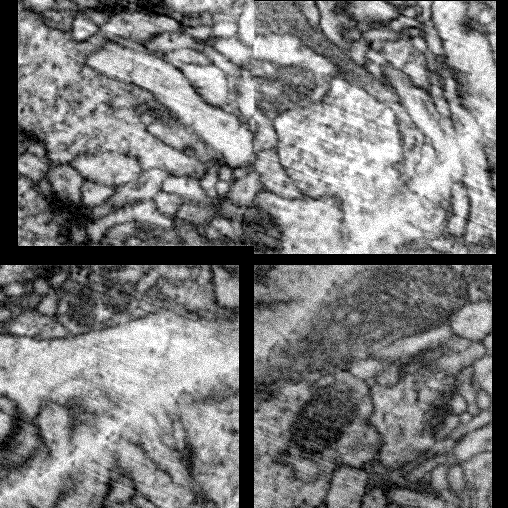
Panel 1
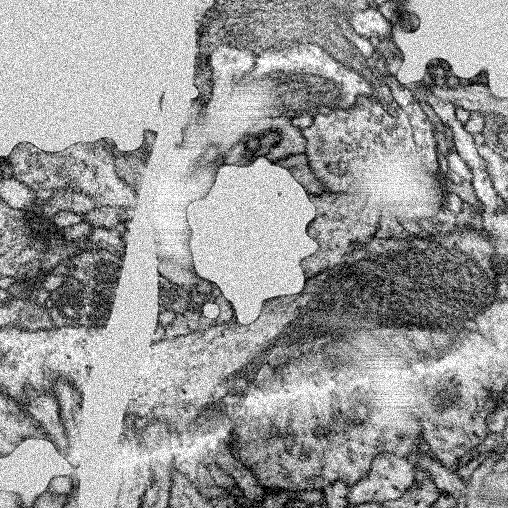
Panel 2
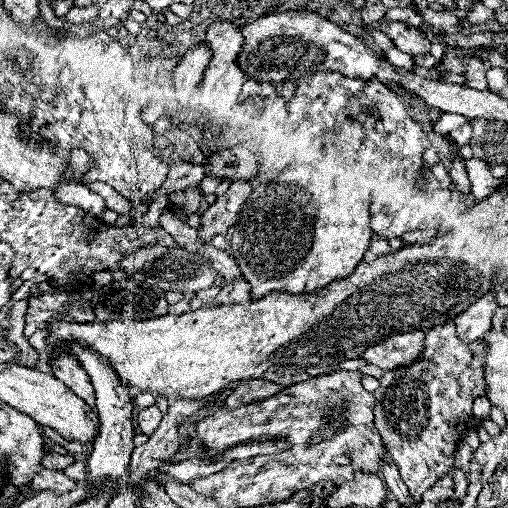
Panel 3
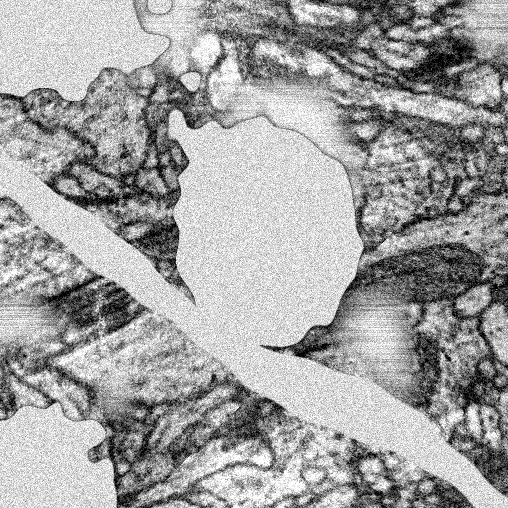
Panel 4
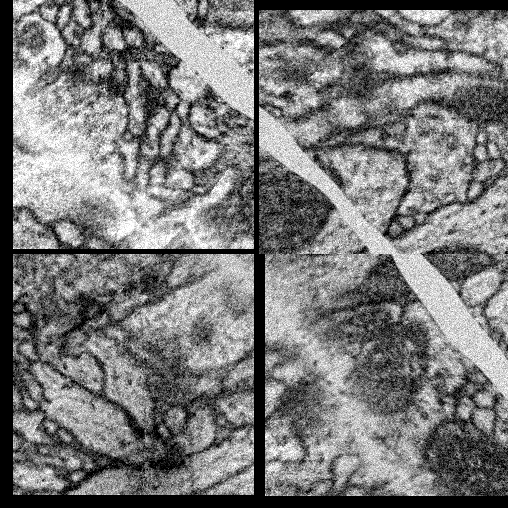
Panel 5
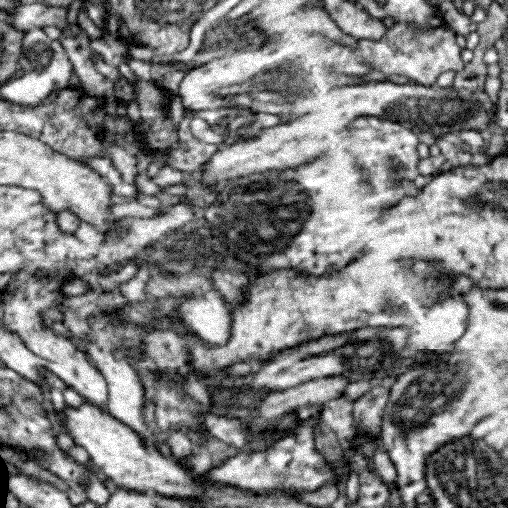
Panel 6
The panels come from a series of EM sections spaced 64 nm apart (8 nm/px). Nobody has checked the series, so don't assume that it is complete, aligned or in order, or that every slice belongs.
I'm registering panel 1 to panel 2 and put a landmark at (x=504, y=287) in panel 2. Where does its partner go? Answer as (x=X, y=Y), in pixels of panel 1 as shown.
(x=479, y=293)

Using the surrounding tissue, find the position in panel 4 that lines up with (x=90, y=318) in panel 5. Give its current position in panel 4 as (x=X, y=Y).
(x=66, y=315)

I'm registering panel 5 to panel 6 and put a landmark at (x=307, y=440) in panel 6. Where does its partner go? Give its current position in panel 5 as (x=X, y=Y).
(x=291, y=416)

